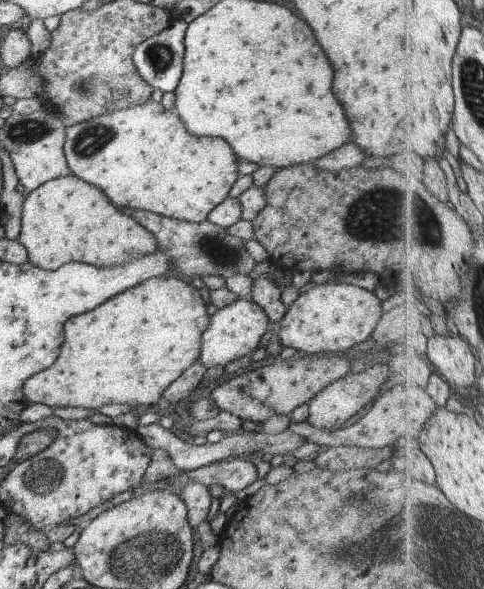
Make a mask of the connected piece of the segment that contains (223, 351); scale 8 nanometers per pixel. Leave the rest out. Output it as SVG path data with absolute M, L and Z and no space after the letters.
M237 298L229 306L219 308L209 316L207 328L199 338L198 362L201 362L205 369L211 366L222 366L225 369L240 366L261 344L261 338L267 333L268 322L265 312L249 298Z

